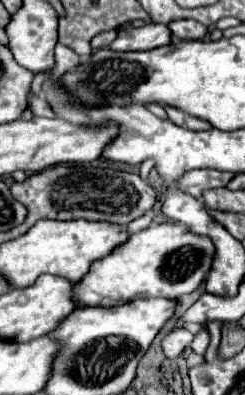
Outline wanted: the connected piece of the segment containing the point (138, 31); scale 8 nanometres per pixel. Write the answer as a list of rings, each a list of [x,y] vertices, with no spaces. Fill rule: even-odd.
[[[146,24],[142,28],[120,30],[110,44],[116,52],[142,52],[170,44],[170,30],[164,24]]]

